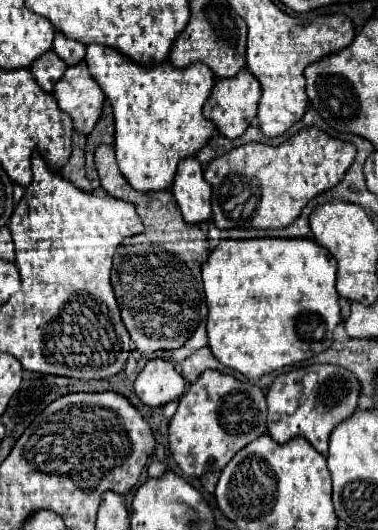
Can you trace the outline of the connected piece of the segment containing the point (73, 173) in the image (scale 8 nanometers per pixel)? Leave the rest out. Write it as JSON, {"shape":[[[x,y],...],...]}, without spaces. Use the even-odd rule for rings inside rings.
{"shape":[[[73,132],[73,152],[69,162],[59,170],[67,180],[71,180],[79,190],[91,192],[91,184],[85,176],[85,136],[81,132]]]}

